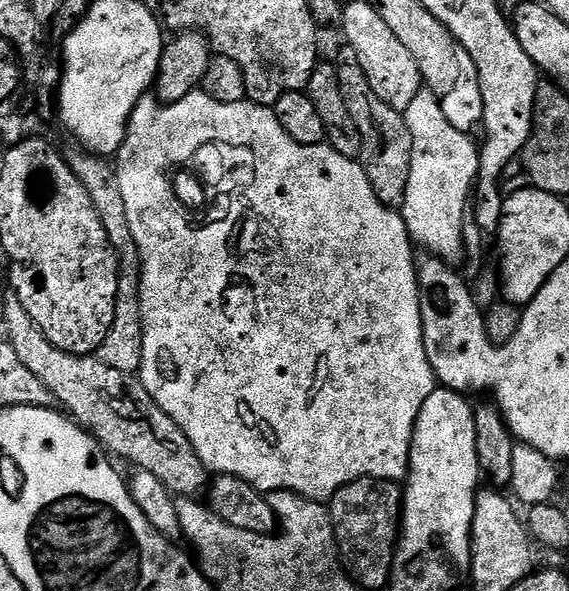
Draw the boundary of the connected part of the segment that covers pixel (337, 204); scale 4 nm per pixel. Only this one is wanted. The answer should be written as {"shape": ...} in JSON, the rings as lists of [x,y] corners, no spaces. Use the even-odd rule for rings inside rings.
{"shape":[[[197,89],[182,97],[182,101],[165,103],[164,107],[168,111],[176,111],[176,115],[152,115],[152,119],[148,119],[148,123],[152,123],[152,139],[144,139],[144,119],[130,117],[128,123],[140,123],[140,139],[132,135],[132,147],[120,147],[119,151],[124,154],[124,167],[128,167],[128,171],[116,171],[118,189],[122,189],[122,202],[126,204],[126,221],[130,221],[130,233],[134,233],[134,241],[140,250],[144,332],[138,378],[144,384],[146,393],[150,393],[162,413],[169,415],[174,425],[182,429],[209,472],[237,475],[259,491],[292,491],[308,499],[328,501],[338,493],[338,489],[355,479],[407,480],[414,425],[422,405],[426,405],[426,397],[436,391],[438,380],[424,348],[418,267],[415,262],[412,264],[414,244],[404,224],[403,214],[378,201],[363,163],[342,157],[342,153],[328,146],[327,142],[298,145],[298,141],[294,141],[290,133],[278,125],[278,117],[271,106],[251,101],[214,101],[214,97]],[[204,139],[252,139],[252,151],[260,155],[260,175],[268,175],[268,187],[264,187],[268,195],[264,195],[264,191],[260,191],[260,195],[252,195],[252,207],[256,207],[256,199],[260,199],[260,207],[256,207],[256,211],[236,211],[228,223],[220,223],[220,227],[208,227],[208,231],[196,231],[196,235],[192,235],[192,231],[184,231],[184,215],[180,215],[180,207],[176,207],[176,199],[172,199],[172,191],[168,191],[168,183],[164,183],[164,167],[168,167],[168,163],[176,163],[176,159],[184,159],[188,151],[196,151],[196,143],[204,143]]]}

